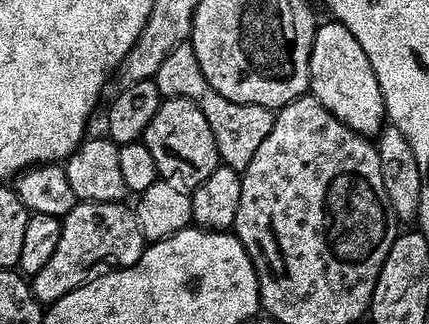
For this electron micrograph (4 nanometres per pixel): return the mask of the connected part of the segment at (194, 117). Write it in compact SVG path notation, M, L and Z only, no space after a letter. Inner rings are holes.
M172 96L159 103L152 122L148 122L141 143L152 150L152 158L156 158L156 166L161 179L177 182L182 186L196 186L212 174L220 166L216 138L212 134L212 126L208 126L208 118L192 102L183 96Z

